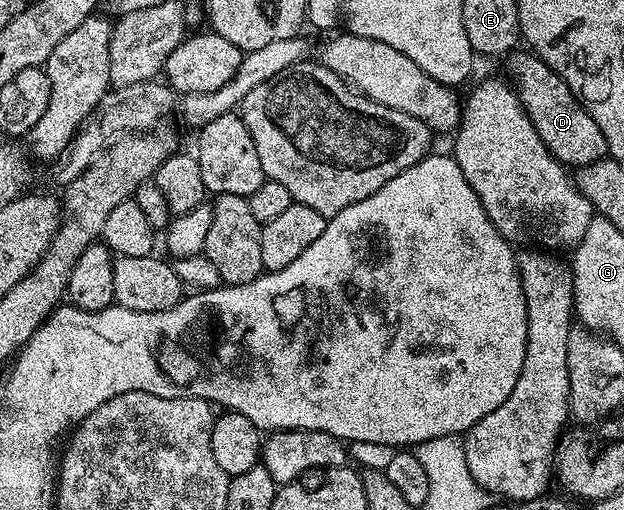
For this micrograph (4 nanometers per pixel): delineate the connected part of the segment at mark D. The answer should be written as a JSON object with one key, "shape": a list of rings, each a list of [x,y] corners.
{"shape":[[[513,52],[507,55],[507,77],[549,152],[568,168],[594,164],[599,158],[605,157],[608,154],[608,145],[606,136],[602,136],[602,128],[594,124],[594,116],[586,112],[584,105],[562,80],[562,76],[558,76],[558,72],[551,70],[535,53],[520,53]]]}

